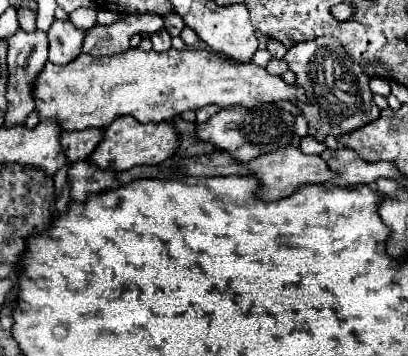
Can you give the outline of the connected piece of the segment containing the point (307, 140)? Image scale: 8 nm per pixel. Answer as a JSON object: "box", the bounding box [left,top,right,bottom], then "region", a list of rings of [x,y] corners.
{"box":[300,137,326,155],"region":[[[302,137],[302,141],[300,141],[300,149],[302,149],[304,153],[320,155],[320,151],[324,151],[326,145],[324,145],[324,143],[318,143],[318,141],[312,139],[312,137]]]}

